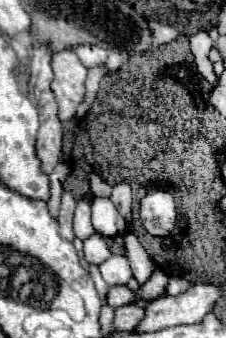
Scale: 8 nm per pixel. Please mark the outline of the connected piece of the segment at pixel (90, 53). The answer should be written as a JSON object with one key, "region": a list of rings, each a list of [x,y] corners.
{"region":[[[77,46],[75,54],[87,68],[99,66],[99,64],[103,64],[107,60],[107,50],[99,48],[99,46]]]}

